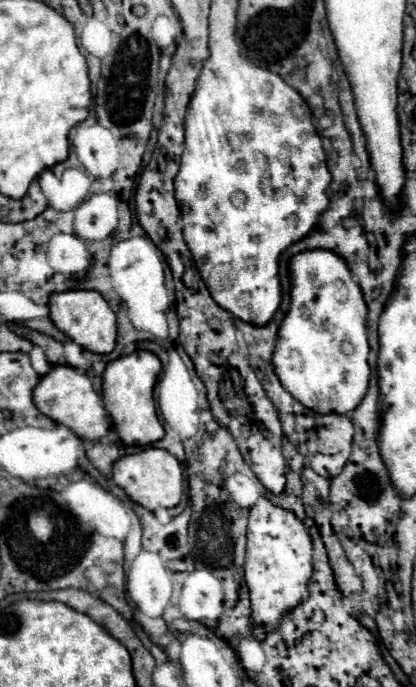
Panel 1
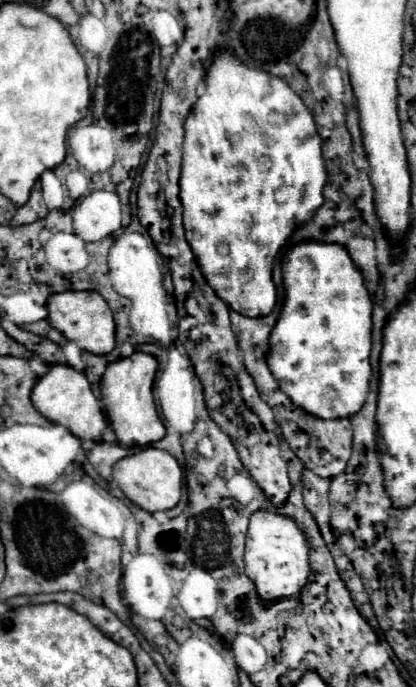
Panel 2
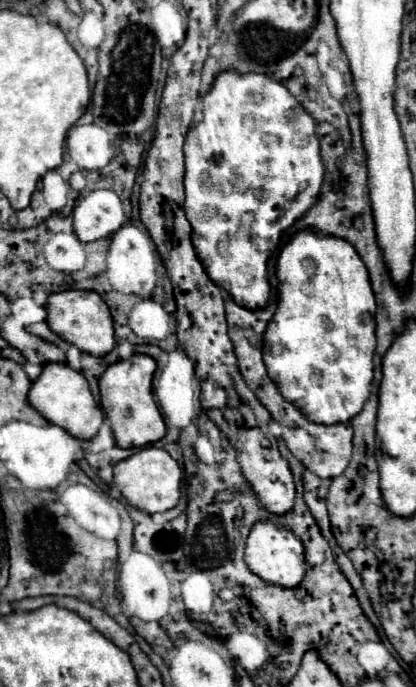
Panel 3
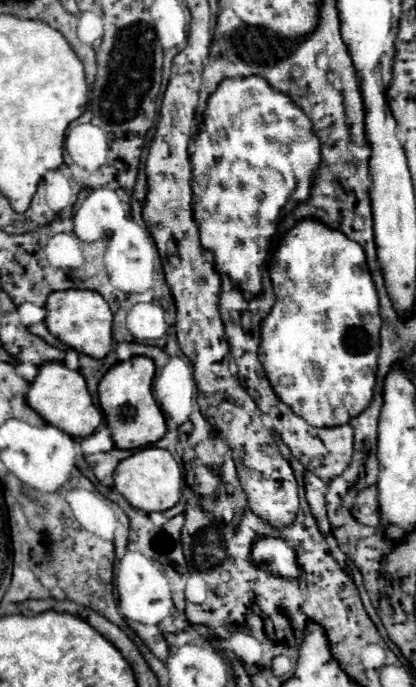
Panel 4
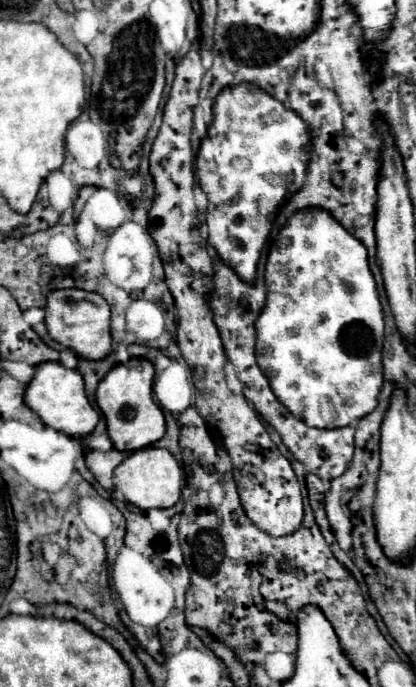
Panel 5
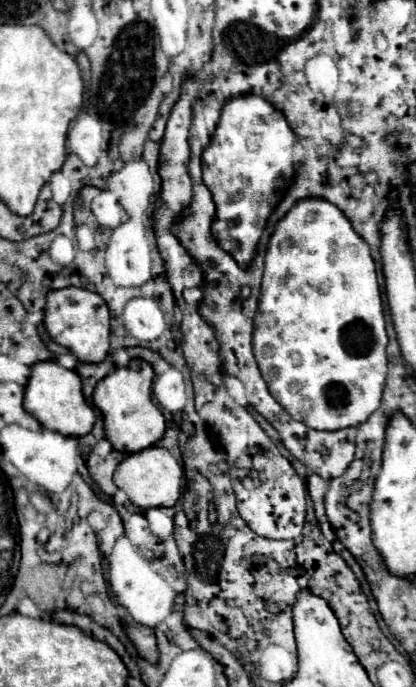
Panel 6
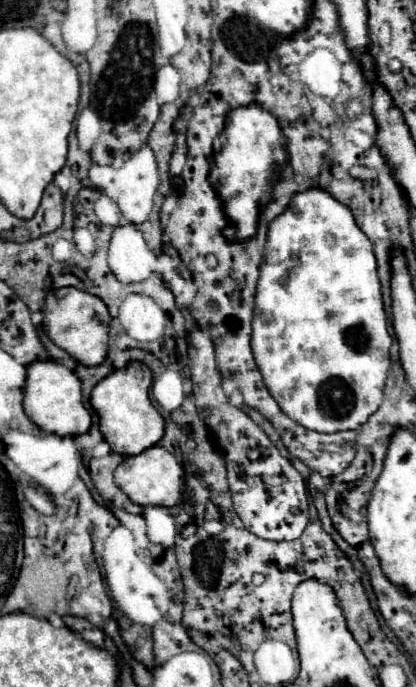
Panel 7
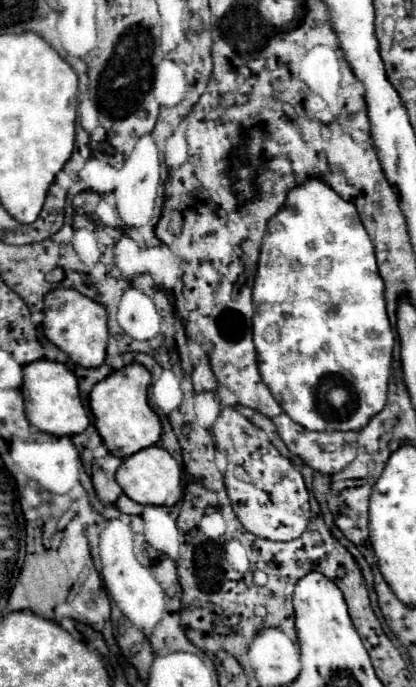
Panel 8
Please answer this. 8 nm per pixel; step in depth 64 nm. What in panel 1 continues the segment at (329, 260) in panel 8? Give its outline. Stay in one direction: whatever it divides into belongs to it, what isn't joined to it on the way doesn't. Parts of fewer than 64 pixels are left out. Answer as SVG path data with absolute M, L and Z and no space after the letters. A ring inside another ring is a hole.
M330 250L300 252L292 258L292 302L278 330L274 368L282 386L318 414L348 414L368 390L366 302L346 262Z

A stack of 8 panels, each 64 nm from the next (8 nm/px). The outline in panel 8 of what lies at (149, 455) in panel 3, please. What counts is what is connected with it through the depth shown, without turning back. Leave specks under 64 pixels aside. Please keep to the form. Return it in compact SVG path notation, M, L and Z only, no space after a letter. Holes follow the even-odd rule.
M150 446L124 458L120 468L116 470L116 482L120 484L122 492L138 504L174 506L182 498L182 468L160 446Z

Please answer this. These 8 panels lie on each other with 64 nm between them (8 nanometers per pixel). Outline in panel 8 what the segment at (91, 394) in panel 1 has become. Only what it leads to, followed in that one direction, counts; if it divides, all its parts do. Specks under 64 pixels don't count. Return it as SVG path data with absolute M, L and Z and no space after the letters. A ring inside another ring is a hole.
M46 358L26 364L22 396L24 396L24 408L26 408L28 422L42 432L48 432L54 436L74 436L74 434L84 432L90 424L90 418L80 402L78 380L66 364L52 362Z

